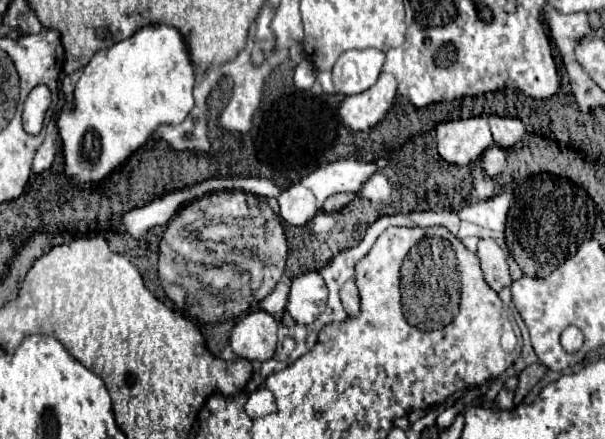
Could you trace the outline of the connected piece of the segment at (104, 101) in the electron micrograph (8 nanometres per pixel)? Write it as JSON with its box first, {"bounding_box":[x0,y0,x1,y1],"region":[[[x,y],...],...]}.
{"bounding_box":[57,24,195,190],"region":[[[147,24],[131,38],[99,50],[75,86],[75,108],[57,118],[67,178],[91,190],[141,148],[159,124],[181,124],[193,110],[193,84],[195,70],[183,34],[173,26]]]}

